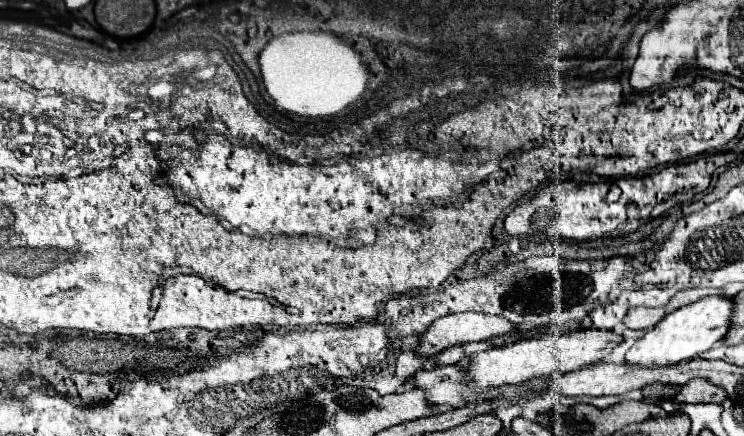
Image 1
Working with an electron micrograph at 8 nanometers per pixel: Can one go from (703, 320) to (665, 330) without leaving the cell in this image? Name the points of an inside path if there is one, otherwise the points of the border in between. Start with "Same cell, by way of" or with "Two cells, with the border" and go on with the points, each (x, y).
Same cell, by way of (684, 327)

